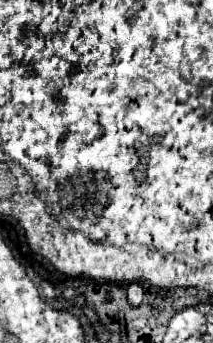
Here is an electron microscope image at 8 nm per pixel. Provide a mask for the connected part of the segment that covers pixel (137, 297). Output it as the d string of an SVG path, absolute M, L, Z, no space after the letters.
M130 283L126 293L128 293L128 303L130 303L132 307L138 307L138 305L142 303L142 297L144 297L144 289L142 289L142 285L140 285L140 283Z

